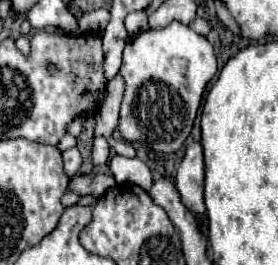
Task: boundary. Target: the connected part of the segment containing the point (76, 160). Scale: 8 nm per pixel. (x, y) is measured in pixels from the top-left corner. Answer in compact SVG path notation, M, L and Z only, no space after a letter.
M70 148L70 150L64 150L62 152L62 160L64 160L64 170L66 170L66 176L68 178L74 178L80 170L80 164L82 164L82 156L78 152L78 148Z

